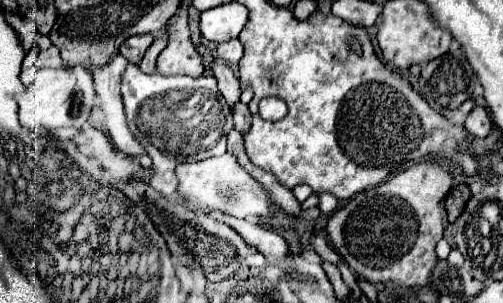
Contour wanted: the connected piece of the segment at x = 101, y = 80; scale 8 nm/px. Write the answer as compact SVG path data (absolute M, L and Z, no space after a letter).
M117 55L117 57L113 57L113 61L103 65L101 69L97 69L93 79L95 79L95 91L99 97L99 105L105 113L103 125L109 131L113 145L123 155L139 157L145 153L145 149L127 127L125 105L123 105L123 97L121 97L121 75L127 65L129 65L129 61L125 61L125 57L121 57L121 55Z

